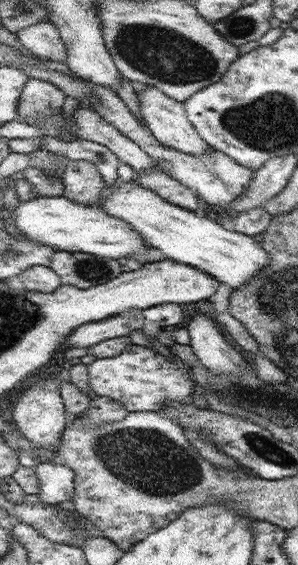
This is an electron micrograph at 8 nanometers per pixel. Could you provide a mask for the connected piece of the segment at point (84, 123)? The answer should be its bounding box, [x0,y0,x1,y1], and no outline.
[75,105,155,173]

